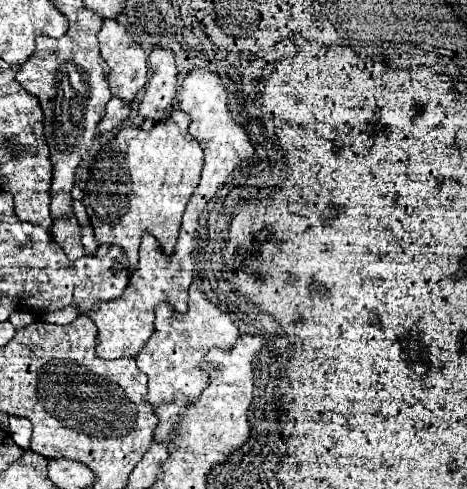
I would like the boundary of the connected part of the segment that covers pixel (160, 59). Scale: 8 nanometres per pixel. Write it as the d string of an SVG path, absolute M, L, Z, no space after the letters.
M164 48L152 50L150 80L146 94L140 102L140 114L144 118L160 120L162 116L160 112L164 112L176 96L176 86L178 86L178 78L176 78L176 64L172 50L164 50Z

